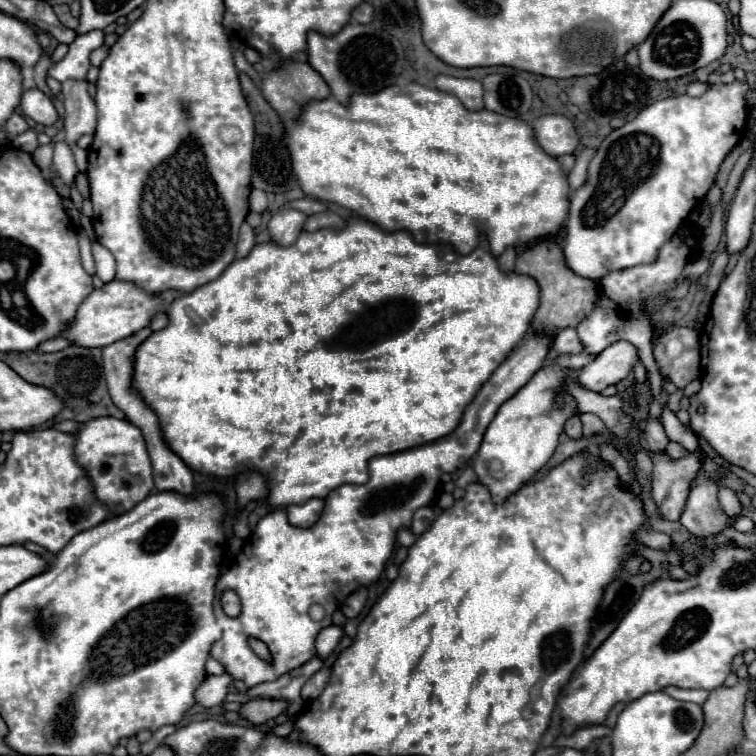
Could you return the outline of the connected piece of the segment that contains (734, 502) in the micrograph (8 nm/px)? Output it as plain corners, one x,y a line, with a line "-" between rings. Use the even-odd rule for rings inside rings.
731,488
719,490
719,506
729,518
735,518
735,516
741,514
741,504
739,504
739,500
737,500
737,496

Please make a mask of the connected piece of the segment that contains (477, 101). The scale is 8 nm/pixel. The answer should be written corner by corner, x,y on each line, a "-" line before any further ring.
439,74
433,78
433,86
443,92
455,94
467,110
483,110
483,86
479,80
453,78
453,76

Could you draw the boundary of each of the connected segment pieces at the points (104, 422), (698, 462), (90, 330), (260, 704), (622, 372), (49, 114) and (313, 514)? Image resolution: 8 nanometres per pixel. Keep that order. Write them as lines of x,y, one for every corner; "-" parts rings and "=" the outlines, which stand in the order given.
111,416
93,418
89,422
83,422
81,428
73,432
73,436
75,462
85,470
87,478
93,484
95,498
107,506
109,514
119,516
129,512
155,490
143,434
137,426
131,426
131,422
=
701,450
691,452
689,456
679,460
671,460
669,456
659,456
653,460
651,494
661,518
679,520
691,482
703,466
705,462
=
113,280
105,284
99,290
93,290
91,296
77,308
77,314
71,322
65,324
61,336
69,340
71,344
77,346
87,346
87,348
103,348
109,346
117,340
123,340
137,330
145,328
151,320
161,310
161,300
157,296
151,296
137,286
131,286
131,282
119,282
=
251,700
241,706
239,714
247,718
251,724
259,726
271,718
277,718
281,712
285,712
285,708
287,704
281,700
=
625,340
613,342
597,358
593,358
579,370
577,382
587,390
601,392
609,384
617,384
623,378
627,378
635,360
637,360
637,350
631,342
=
31,88
23,92
21,110
25,116
29,116
41,126
53,126
57,122
57,110
53,102
39,88
=
311,498
301,506
287,506
289,522
293,526
301,526
301,528
313,526
321,516
323,506
325,506
325,500
321,500
321,498

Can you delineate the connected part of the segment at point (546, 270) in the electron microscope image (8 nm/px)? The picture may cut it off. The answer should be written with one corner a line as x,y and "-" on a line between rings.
557,240
537,242
537,244
525,248
517,258
515,272
531,276
533,280
537,280
537,284
541,288
539,308
531,320
533,334
543,334
543,336
555,338
565,328
577,328
577,308
579,308
579,322
581,322
583,318
587,318
593,312
595,302
599,298
599,286
595,282
579,278
579,276
571,274
571,270
567,270
567,266
563,262
563,250
557,244

